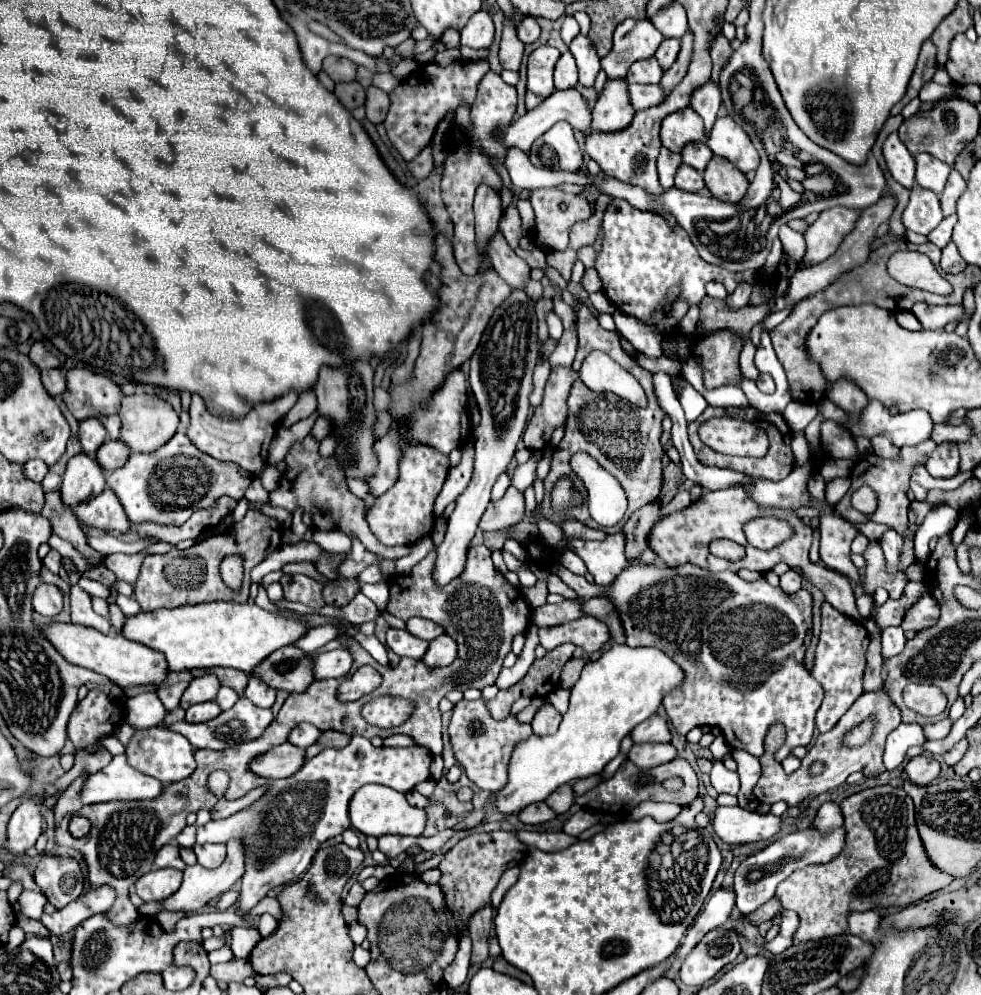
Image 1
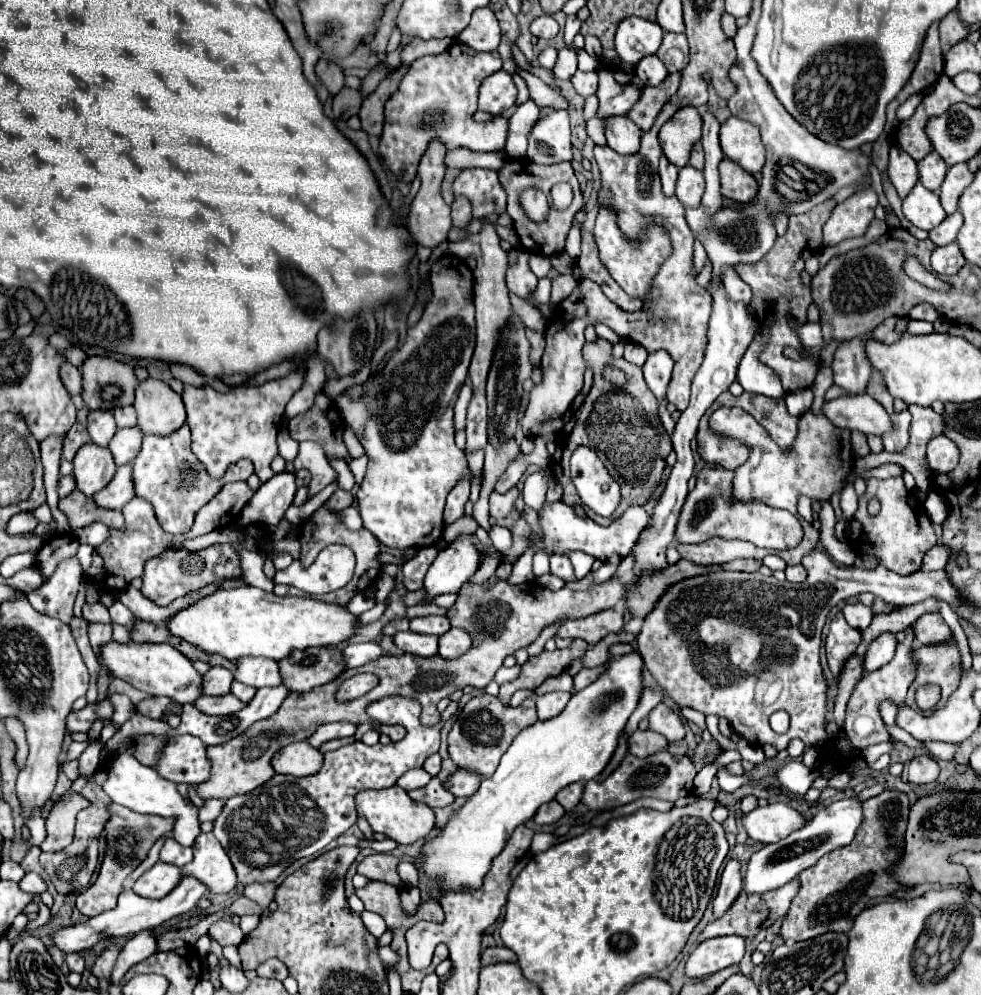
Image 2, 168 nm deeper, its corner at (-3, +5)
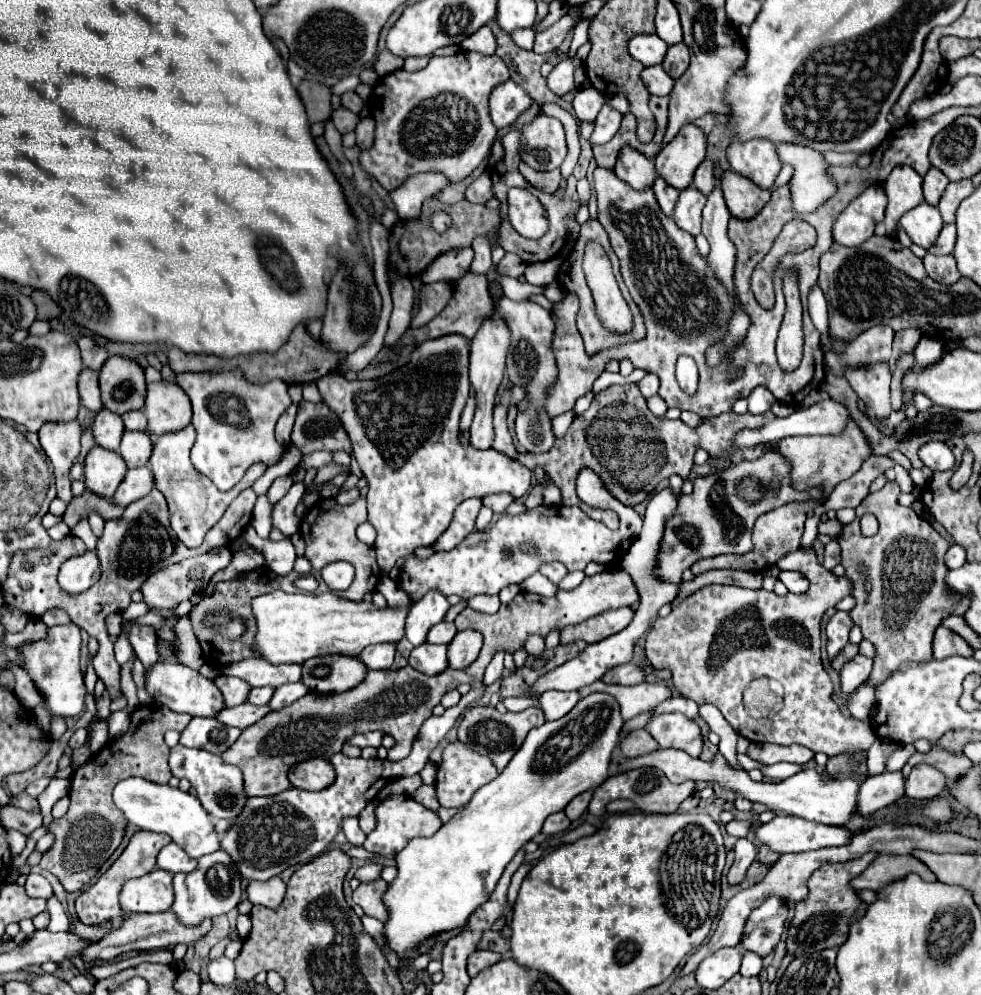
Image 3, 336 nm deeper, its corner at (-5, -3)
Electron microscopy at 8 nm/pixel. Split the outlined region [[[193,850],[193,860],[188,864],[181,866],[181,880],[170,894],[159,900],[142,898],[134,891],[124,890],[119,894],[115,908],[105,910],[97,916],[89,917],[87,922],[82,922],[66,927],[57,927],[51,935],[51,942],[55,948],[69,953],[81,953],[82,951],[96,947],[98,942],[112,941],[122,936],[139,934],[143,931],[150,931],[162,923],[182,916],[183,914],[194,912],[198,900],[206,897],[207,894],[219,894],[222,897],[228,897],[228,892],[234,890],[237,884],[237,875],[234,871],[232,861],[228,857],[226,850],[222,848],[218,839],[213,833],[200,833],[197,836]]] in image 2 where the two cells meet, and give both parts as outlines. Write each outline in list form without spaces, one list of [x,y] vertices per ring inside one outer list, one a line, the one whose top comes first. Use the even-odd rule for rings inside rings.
[[[200,833],[191,847],[193,850],[193,860],[180,867],[181,877],[188,876],[198,879],[198,882],[201,882],[207,888],[208,893],[212,892],[212,894],[228,897],[228,892],[234,890],[239,883],[237,882],[237,875],[232,861],[230,861],[228,853],[222,848],[218,839],[215,838],[213,833]]]
[[[188,876],[181,877],[178,886],[174,887],[174,890],[171,890],[170,894],[159,900],[142,898],[142,896],[135,894],[132,889],[123,889],[123,892],[119,894],[115,908],[105,910],[97,916],[89,917],[87,922],[67,925],[66,927],[57,927],[51,935],[51,942],[55,948],[65,952],[65,954],[81,953],[82,951],[96,947],[96,944],[103,940],[113,942],[114,939],[122,938],[122,936],[150,931],[166,922],[166,920],[169,921],[171,918],[175,918],[175,916],[194,912],[198,900],[206,897],[207,894],[209,894],[207,888],[201,882],[198,882],[198,879]]]

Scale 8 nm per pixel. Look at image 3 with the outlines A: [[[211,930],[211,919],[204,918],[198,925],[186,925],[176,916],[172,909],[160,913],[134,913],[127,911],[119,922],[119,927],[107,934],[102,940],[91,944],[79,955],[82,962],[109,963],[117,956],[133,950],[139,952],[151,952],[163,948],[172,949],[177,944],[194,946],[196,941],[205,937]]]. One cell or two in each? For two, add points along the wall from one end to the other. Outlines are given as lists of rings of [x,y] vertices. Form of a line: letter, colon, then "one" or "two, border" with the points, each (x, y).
A: one

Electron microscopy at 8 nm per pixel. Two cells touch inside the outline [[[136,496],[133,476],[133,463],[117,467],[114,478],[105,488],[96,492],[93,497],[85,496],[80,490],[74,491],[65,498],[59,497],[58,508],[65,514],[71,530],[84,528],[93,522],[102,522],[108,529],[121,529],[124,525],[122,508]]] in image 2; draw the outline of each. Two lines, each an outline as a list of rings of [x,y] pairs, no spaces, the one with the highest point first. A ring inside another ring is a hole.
[[[133,463],[117,467],[114,478],[105,488],[93,495],[95,505],[102,509],[121,511],[123,506],[136,496]]]
[[[77,489],[65,498],[59,497],[58,508],[65,514],[73,531],[92,525],[93,522],[102,522],[108,529],[121,529],[124,525],[121,511],[102,509],[101,506],[95,505],[93,497],[85,496]]]

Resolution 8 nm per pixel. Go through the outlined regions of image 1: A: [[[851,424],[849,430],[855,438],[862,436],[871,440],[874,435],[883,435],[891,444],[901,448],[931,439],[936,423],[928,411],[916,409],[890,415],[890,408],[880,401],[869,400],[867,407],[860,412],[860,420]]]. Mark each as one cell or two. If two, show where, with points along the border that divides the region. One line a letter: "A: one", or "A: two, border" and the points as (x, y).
A: one

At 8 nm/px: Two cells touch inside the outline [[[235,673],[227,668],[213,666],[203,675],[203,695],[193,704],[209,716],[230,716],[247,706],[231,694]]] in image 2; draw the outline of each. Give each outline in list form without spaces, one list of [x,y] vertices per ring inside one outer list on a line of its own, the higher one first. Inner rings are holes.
[[[213,666],[203,675],[203,695],[224,696],[231,693],[235,673],[227,668]]]
[[[228,693],[216,697],[202,695],[193,706],[209,716],[230,716],[230,714],[236,714],[242,710],[243,707],[247,706],[247,703],[240,701],[234,694]]]

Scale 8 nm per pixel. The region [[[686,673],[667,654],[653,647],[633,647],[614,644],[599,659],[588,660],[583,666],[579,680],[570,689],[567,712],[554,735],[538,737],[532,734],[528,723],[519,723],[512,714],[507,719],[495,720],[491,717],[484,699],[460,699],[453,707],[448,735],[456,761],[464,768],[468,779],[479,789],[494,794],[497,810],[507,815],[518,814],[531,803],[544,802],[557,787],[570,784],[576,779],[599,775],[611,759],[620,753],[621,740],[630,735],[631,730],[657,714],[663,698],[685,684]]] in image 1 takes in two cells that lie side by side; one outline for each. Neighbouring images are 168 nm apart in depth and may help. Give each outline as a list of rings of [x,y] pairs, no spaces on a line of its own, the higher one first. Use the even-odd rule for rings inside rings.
[[[613,643],[611,649],[605,651],[599,659],[588,660],[583,666],[579,680],[570,689],[567,712],[562,714],[556,733],[545,737],[532,734],[518,743],[513,750],[508,763],[507,785],[493,797],[497,810],[507,815],[518,814],[531,803],[544,802],[557,787],[570,784],[576,779],[599,775],[605,765],[620,753],[621,740],[630,735],[636,725],[657,714],[659,705],[663,704],[663,698],[673,690],[681,688],[685,684],[685,678],[685,671],[672,661],[671,657],[653,647]]]
[[[463,698],[454,705],[453,716],[448,726],[454,757],[475,786],[495,795],[507,785],[508,763],[513,750],[518,743],[532,735],[532,728],[528,723],[519,723],[512,714],[507,719],[493,719],[482,698],[479,700]]]

